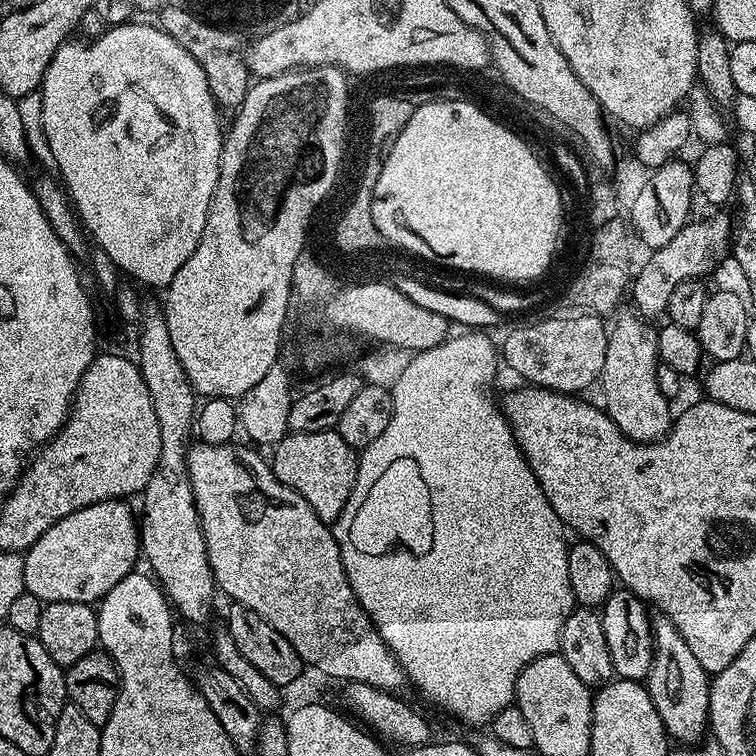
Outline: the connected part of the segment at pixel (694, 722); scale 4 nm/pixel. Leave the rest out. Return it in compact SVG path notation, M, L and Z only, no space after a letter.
M663 614L651 617L653 662L646 677L646 687L650 698L654 698L654 710L662 718L662 726L673 741L684 746L696 746L710 728L708 707L710 706L710 674L694 658L690 646L682 639L682 634Z

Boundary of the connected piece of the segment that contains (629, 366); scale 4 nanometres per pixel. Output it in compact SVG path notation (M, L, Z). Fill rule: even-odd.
M620 324L611 325L606 346L606 362L602 362L602 374L598 388L604 391L602 407L610 419L622 430L624 436L637 442L655 442L668 432L672 426L674 412L668 409L669 397L652 394L643 396L636 392L636 364L632 361L632 340L624 336L624 328Z

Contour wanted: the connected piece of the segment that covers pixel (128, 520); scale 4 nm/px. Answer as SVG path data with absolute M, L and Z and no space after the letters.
M123 499L103 500L97 504L86 506L82 510L74 510L74 514L66 514L66 518L62 518L58 522L54 522L54 526L50 526L50 530L46 530L46 534L42 534L42 538L38 538L38 542L34 542L29 546L27 552L23 553L25 562L25 592L34 594L44 604L53 604L54 602L78 602L79 604L95 605L103 600L104 595L110 590L114 590L114 586L118 586L118 582L122 582L122 578L126 578L137 567L136 556L141 555L140 551L140 530L138 527L137 513L132 513L131 503L125 502Z

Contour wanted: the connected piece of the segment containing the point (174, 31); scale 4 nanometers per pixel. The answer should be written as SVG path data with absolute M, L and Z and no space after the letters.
M165 6L159 9L158 26L166 34L170 34L170 38L174 38L174 42L181 44L198 62L198 66L202 66L202 70L206 74L206 82L210 86L217 105L226 110L227 108L239 109L240 103L246 98L250 87L246 52L243 47L240 49L241 33L216 30L214 25L208 24L196 12L195 14L187 12L184 8Z

